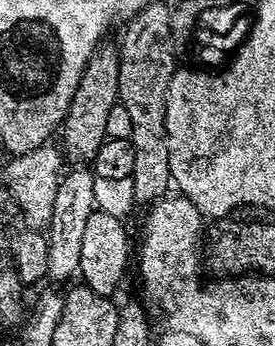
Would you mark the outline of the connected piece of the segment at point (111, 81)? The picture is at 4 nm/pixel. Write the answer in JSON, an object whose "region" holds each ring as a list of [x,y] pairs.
{"region":[[[103,46],[101,50],[91,59],[86,67],[86,72],[82,75],[82,81],[75,91],[75,95],[62,124],[62,134],[64,133],[65,152],[74,159],[93,160],[102,144],[106,141],[106,129],[108,115],[111,110],[118,105],[120,96],[119,62],[120,55],[117,50]]]}

